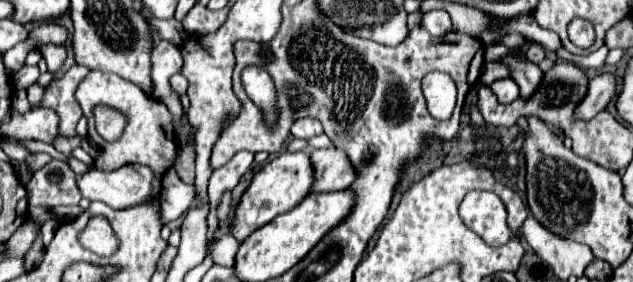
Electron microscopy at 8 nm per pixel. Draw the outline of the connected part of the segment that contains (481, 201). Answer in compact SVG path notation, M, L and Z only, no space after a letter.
M469 192L461 202L459 214L463 222L469 222L469 228L481 234L491 246L501 246L513 236L505 222L507 210L493 192Z

